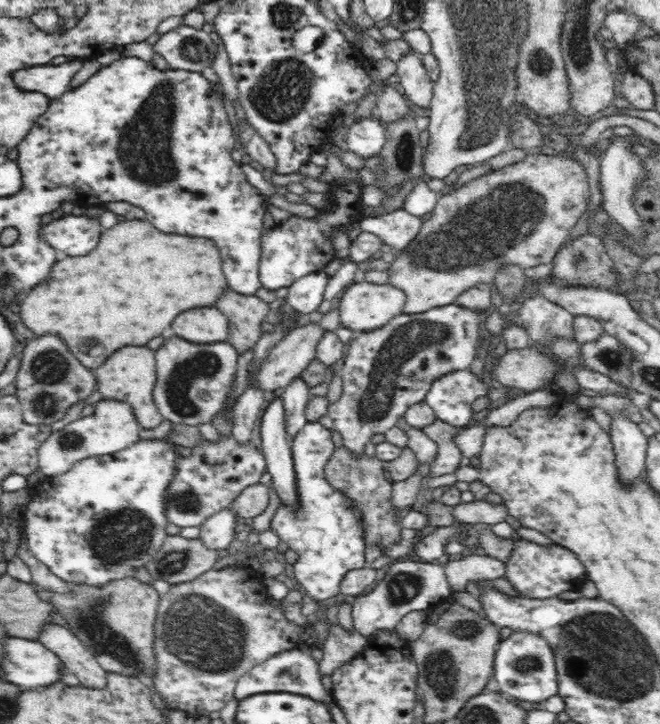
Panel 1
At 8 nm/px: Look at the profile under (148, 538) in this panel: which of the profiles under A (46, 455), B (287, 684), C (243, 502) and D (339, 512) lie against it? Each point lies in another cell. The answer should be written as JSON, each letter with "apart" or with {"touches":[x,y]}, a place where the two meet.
{"A":{"touches":[92,456]},"B":"apart","C":"apart","D":"apart"}

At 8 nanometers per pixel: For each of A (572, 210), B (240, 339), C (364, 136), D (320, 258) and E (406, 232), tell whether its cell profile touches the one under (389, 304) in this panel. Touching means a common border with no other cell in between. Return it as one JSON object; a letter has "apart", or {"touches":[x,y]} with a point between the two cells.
{"A":{"touches":[402,290]},"B":"apart","C":"apart","D":"apart","E":"apart"}

